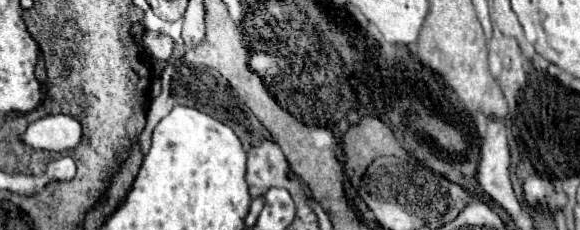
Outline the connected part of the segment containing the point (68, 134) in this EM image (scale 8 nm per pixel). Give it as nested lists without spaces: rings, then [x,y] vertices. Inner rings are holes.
[[[57,114],[57,116],[45,116],[29,124],[27,130],[21,134],[21,140],[31,148],[63,152],[79,144],[81,132],[83,132],[81,124],[75,118]]]

